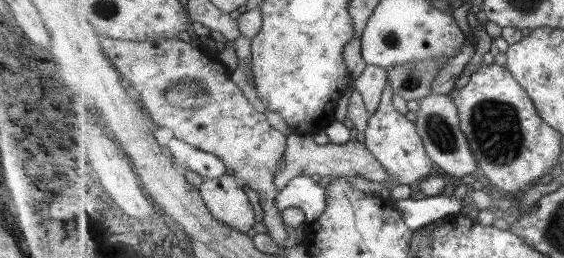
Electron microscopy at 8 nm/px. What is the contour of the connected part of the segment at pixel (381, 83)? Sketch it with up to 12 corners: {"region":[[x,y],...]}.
{"region":[[367,65],[354,80],[371,115],[379,109],[388,69]]}

